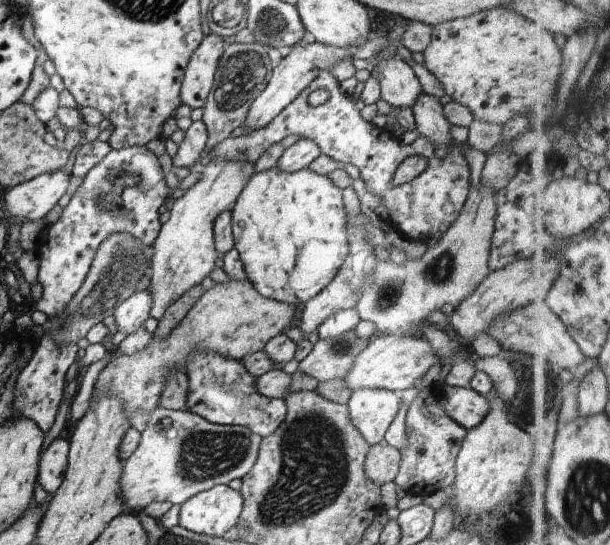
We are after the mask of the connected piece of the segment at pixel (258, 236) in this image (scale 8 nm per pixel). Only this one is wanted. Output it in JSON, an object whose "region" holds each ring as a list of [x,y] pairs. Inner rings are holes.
{"region":[[[274,166],[268,170],[262,170],[262,172],[253,173],[232,207],[231,221],[234,249],[240,254],[240,260],[244,264],[247,278],[264,298],[286,302],[286,304],[302,304],[302,302],[314,298],[316,292],[320,292],[322,288],[326,288],[332,282],[332,278],[336,276],[336,270],[344,264],[344,260],[348,256],[347,217],[344,202],[342,202],[342,189],[338,188],[327,175],[320,175],[309,167],[294,170],[294,172],[286,172],[286,170],[280,170],[278,166]]]}

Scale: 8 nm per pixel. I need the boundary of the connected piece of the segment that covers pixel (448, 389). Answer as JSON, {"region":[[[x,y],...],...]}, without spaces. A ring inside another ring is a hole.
{"region":[[[443,384],[440,388],[440,404],[444,412],[466,430],[472,430],[488,414],[488,399],[468,387]]]}

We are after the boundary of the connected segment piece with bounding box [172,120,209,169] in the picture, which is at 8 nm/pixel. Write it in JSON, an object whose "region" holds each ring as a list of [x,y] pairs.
{"region":[[[192,121],[191,126],[185,131],[184,140],[178,146],[176,156],[172,159],[173,165],[178,168],[194,167],[202,150],[208,145],[208,137],[209,132],[204,121]]]}

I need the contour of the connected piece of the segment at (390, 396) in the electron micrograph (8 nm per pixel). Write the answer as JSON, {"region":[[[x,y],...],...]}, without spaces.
{"region":[[[362,388],[352,393],[349,414],[352,424],[369,445],[384,442],[384,434],[400,408],[401,399],[392,390]]]}

